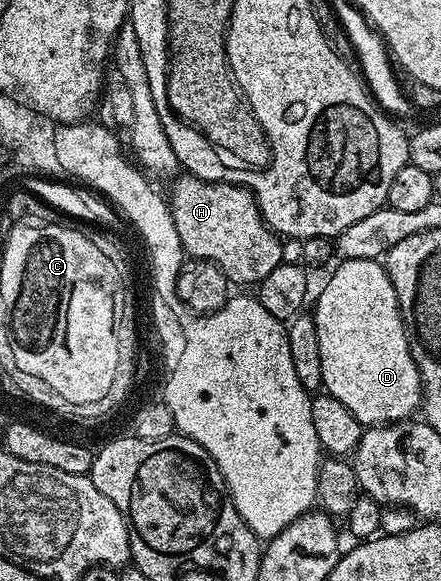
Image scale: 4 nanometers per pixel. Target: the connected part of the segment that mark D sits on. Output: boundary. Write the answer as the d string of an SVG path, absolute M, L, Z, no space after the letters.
M354 259L353 261L340 261L337 269L333 271L332 278L324 285L324 290L320 293L320 298L316 301L314 316L318 329L318 355L322 355L322 379L326 393L342 403L354 419L360 421L364 427L374 425L395 425L401 421L407 421L413 416L412 413L421 408L422 390L420 388L420 376L418 367L410 355L408 346L408 332L404 329L404 320L398 307L398 295L394 295L394 283L390 283L388 273L384 270L383 264L379 260L367 261L366 259Z

